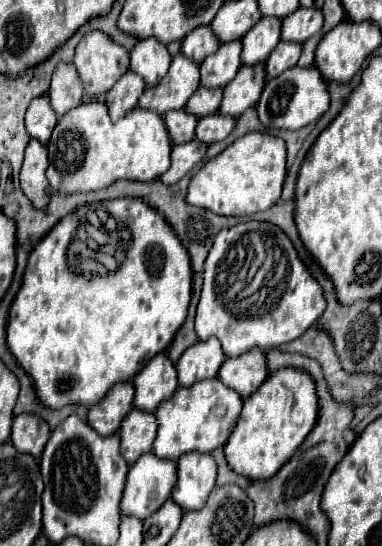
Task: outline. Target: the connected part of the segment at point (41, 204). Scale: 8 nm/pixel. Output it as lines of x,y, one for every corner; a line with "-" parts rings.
29,140
21,166
21,190
35,208
45,208
51,198
51,188
45,178
47,166
47,148
37,140

